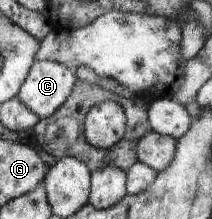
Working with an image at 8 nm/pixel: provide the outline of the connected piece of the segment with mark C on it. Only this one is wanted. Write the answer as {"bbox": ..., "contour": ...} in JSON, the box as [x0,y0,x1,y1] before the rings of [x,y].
{"bbox":[18,60,77,119],"contour":[[[35,60],[18,91],[18,100],[35,112],[39,119],[48,118],[68,100],[77,79],[64,64]]]}

